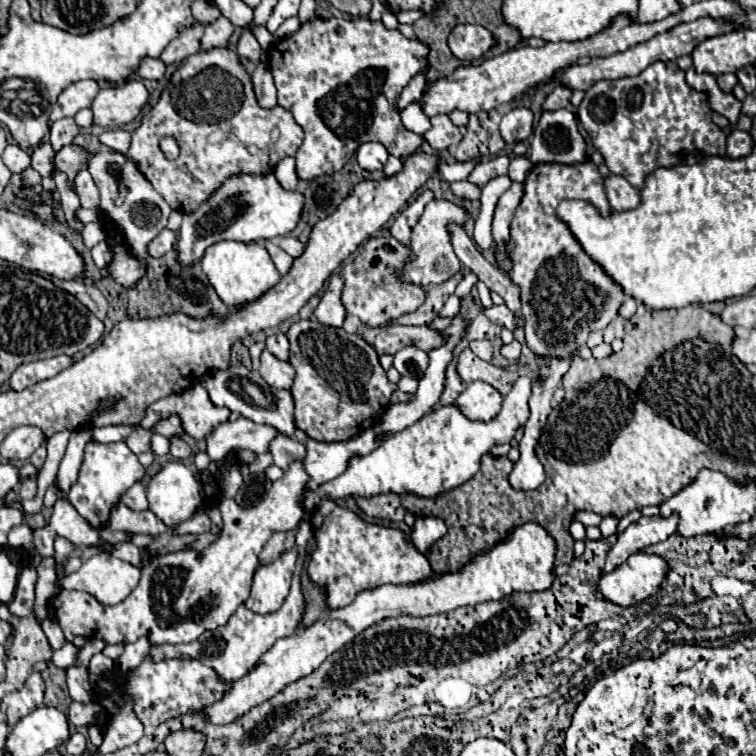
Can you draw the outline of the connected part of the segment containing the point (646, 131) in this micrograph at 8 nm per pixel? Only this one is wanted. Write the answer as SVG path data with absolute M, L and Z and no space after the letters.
M658 61L636 77L614 81L604 79L594 83L584 93L584 99L578 107L578 119L590 135L592 145L602 153L610 173L624 177L636 189L642 189L646 175L658 167L672 167L680 163L694 165L702 159L702 155L726 157L726 135L718 125L712 123L712 109L708 105L706 93L692 89L684 79L684 71L674 61Z

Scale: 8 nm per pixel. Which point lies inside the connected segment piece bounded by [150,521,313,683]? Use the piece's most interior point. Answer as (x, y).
(232, 650)

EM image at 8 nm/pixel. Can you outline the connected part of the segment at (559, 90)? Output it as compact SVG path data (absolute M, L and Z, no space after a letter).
M558 85L558 87L548 95L548 99L544 101L544 109L546 109L546 111L562 109L562 107L568 105L570 97L572 97L572 89L568 89L566 85Z

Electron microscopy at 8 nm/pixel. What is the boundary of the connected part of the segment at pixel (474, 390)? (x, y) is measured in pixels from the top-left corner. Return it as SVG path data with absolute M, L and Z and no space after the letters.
M474 381L458 397L456 407L474 421L490 421L500 413L502 395L484 381Z

